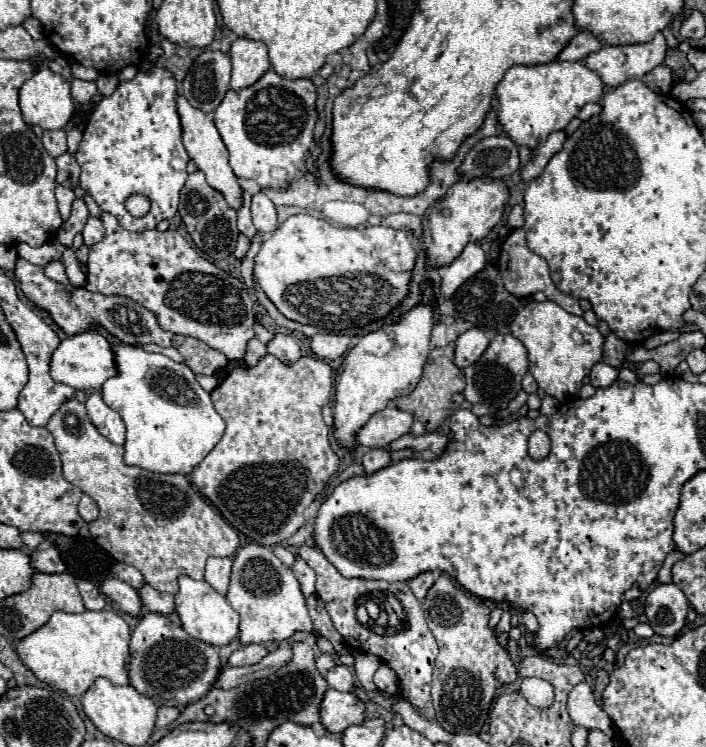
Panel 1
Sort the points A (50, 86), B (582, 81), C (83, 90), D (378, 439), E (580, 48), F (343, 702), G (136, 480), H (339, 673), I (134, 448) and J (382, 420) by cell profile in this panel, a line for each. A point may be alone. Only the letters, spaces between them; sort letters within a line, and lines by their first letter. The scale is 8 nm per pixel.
A
B
C
D J
E
F
G
H
I

